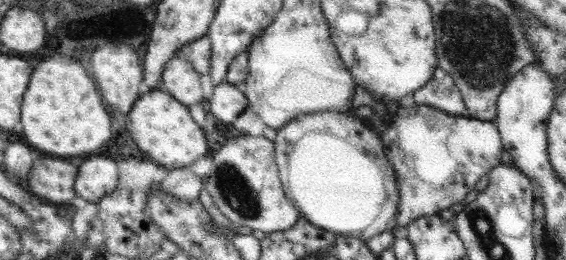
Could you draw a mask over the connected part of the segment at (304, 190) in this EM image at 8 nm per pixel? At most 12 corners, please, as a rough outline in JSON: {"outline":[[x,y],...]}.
{"outline":[[300,115],[273,143],[286,197],[326,231],[398,227],[378,125]]}

